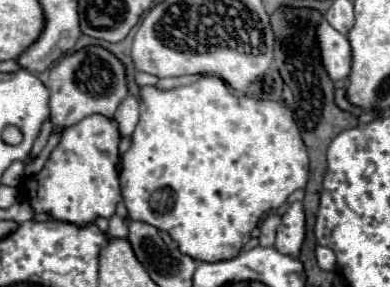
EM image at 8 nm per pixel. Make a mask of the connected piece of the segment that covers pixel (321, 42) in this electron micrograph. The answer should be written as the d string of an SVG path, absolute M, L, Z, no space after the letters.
M325 20L317 26L317 46L321 52L323 68L327 70L331 80L345 80L351 70L351 48L349 40L331 28Z

